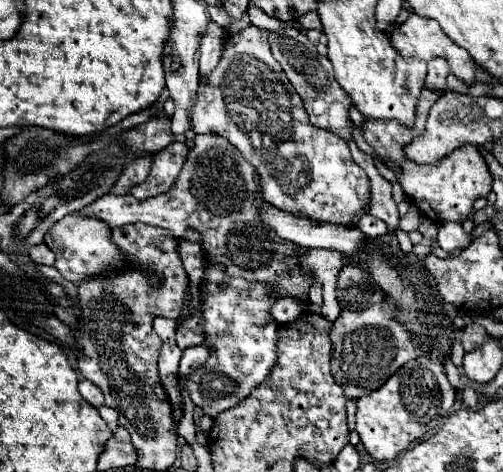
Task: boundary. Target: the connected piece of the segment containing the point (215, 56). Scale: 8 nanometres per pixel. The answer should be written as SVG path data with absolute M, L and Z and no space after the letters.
M213 21L207 23L207 31L201 39L201 73L209 75L221 59L221 27Z

